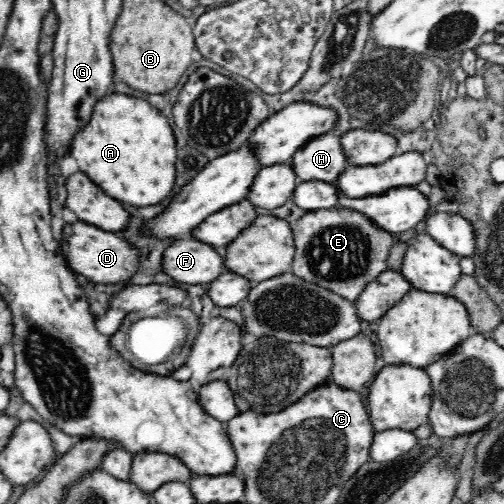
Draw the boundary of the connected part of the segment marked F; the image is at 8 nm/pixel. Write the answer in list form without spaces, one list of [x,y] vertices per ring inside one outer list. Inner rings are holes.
[[[189,236],[176,239],[162,254],[163,272],[174,285],[204,285],[223,274],[219,249]]]

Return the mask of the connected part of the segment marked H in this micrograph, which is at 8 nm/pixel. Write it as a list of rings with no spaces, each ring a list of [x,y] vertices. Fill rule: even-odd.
[[[325,133],[316,136],[314,139],[309,139],[307,144],[300,147],[293,155],[289,164],[292,166],[299,182],[322,180],[324,182],[334,182],[340,177],[340,174],[344,173],[344,168],[348,166],[346,160],[347,156],[344,155],[340,137],[332,133]]]

